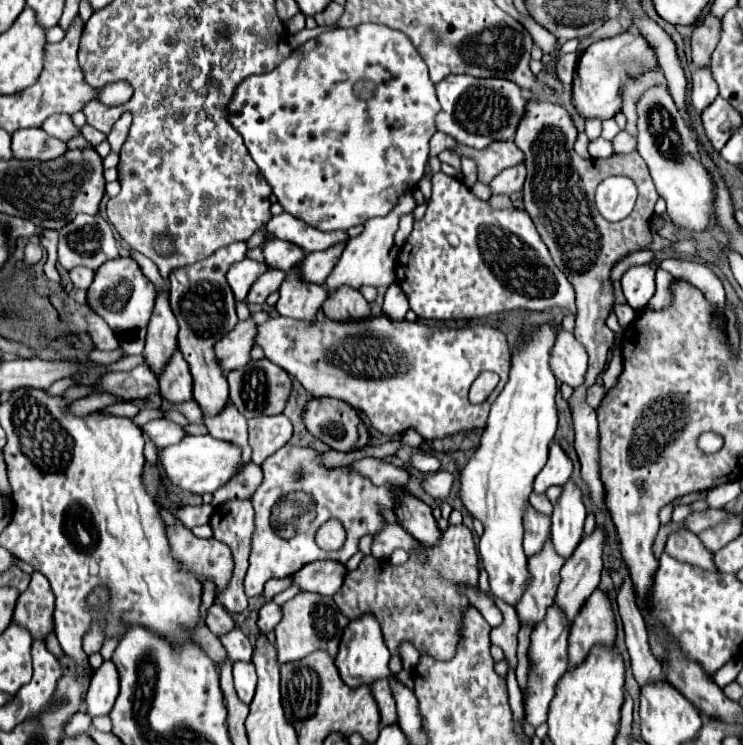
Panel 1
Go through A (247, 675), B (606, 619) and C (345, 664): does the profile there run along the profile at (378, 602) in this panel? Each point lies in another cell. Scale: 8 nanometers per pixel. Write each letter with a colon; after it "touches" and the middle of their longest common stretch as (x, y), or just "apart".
A: apart
B: apart
C: touches (380, 629)

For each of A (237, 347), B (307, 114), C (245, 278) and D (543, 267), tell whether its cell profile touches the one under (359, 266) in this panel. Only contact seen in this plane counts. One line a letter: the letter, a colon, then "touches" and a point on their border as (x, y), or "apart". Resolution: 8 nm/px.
A: apart
B: touches (389, 209)
C: apart
D: touches (394, 271)

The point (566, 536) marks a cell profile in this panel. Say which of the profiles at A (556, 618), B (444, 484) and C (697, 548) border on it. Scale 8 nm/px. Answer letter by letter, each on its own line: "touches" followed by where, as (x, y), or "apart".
A: apart
B: apart
C: apart

